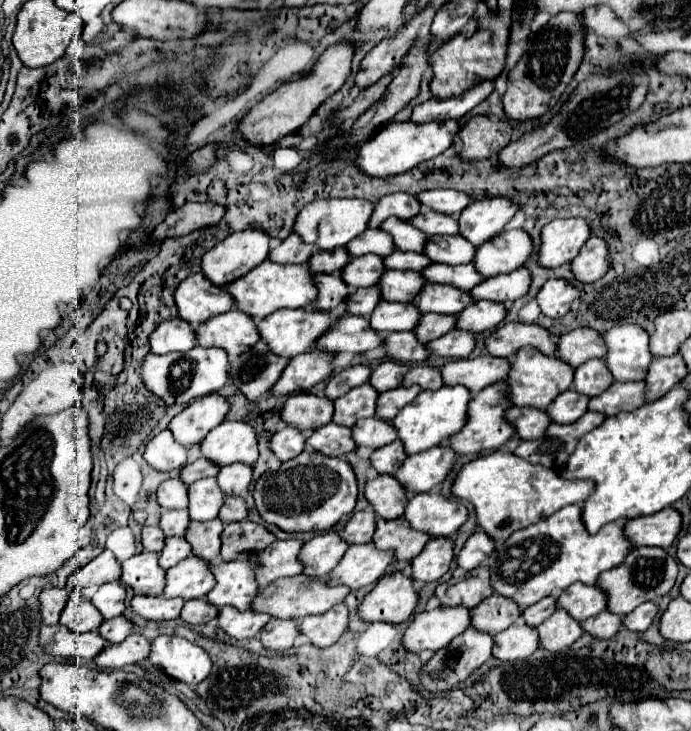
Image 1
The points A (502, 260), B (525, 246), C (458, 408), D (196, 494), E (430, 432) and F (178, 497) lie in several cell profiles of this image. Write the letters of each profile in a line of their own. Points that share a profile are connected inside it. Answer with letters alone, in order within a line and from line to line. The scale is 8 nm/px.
A B
C E
D
F

